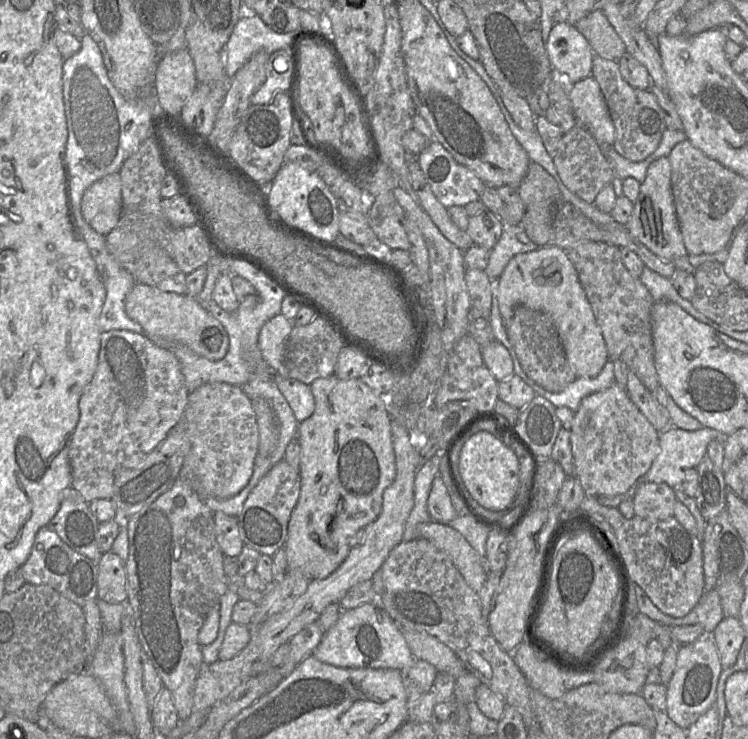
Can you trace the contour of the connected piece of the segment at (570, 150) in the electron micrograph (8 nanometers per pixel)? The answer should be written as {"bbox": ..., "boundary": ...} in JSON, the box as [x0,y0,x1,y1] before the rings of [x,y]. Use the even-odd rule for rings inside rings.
{"bbox":[553,126,614,203],"boundary":[[[579,126],[564,132],[553,159],[564,185],[587,203],[594,203],[599,192],[614,179],[613,170],[599,143],[587,129]]]}

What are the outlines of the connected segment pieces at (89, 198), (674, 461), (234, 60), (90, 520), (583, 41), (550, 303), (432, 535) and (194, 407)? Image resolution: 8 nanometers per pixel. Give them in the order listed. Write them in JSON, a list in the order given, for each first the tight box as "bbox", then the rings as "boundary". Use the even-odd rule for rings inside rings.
[{"bbox":[81,173,122,235],"boundary":[[[119,173],[106,175],[88,187],[81,200],[84,220],[98,234],[108,235],[117,225],[122,209]]]},{"bbox":[597,426,727,508],"boundary":[[[672,426],[665,431],[659,433],[659,451],[653,461],[648,472],[641,476],[630,489],[621,495],[607,496],[601,495],[597,497],[601,505],[617,508],[622,501],[633,499],[637,489],[644,483],[666,483],[671,488],[681,488],[685,472],[691,468],[696,468],[702,458],[707,453],[707,446],[713,440],[724,442],[727,435],[724,435],[716,430],[702,427],[699,430],[687,431],[678,427]]]},{"bbox":[224,14,294,79],"boundary":[[[257,14],[239,18],[224,47],[226,76],[231,79],[254,54],[260,51],[271,54],[276,50],[285,49],[294,32],[277,33]]]},{"bbox":[46,487,103,560],"boundary":[[[69,487],[63,493],[59,510],[46,527],[55,531],[61,540],[76,552],[92,560],[99,560],[103,554],[98,548],[96,539],[99,525],[100,523],[89,508],[89,503],[80,492]]]},{"bbox":[545,21,594,83],"boundary":[[[566,21],[556,23],[545,44],[547,56],[556,72],[568,83],[591,74],[594,52],[584,35]]]},{"bbox":[498,245,609,378],"boundary":[[[548,245],[515,255],[499,277],[498,304],[505,329],[518,306],[545,313],[556,327],[566,358],[577,378],[596,377],[609,361],[602,331],[564,248]]]},{"bbox":[418,521,487,593],"boundary":[[[430,521],[418,526],[418,538],[429,540],[445,552],[472,590],[478,593],[482,589],[487,575],[481,559],[457,530]]]},{"bbox":[183,382,259,498],"boundary":[[[225,382],[205,383],[188,394],[183,418],[194,425],[194,438],[190,453],[186,456],[183,466],[188,466],[196,476],[196,488],[202,497],[231,498],[247,485],[258,454],[259,429],[251,399],[241,386]]]}]

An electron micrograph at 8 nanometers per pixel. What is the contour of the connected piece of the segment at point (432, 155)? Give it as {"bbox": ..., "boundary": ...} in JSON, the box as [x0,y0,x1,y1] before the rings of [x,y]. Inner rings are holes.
{"bbox":[416,140,486,208],"boundary":[[[430,140],[427,147],[416,156],[416,161],[437,200],[446,208],[465,206],[480,200],[486,184],[469,168],[459,164],[436,140]]]}

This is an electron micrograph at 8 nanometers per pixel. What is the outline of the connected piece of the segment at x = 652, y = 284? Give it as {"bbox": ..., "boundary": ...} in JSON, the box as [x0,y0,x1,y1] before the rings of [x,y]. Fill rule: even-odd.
{"bbox":[640,266,714,327],"boundary":[[[645,266],[640,280],[649,290],[655,302],[670,301],[676,303],[698,321],[713,327],[714,321],[699,312],[689,300],[681,297],[670,278],[666,278]]]}

